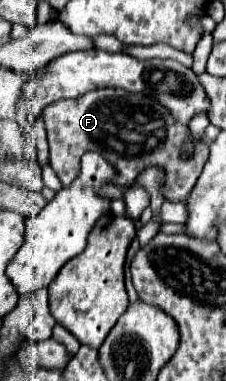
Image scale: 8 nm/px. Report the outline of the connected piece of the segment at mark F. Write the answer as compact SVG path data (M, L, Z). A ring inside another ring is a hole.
M122 88L108 90L108 92L90 90L78 98L62 98L58 102L52 102L50 106L46 106L42 110L42 118L44 118L46 132L48 132L48 142L50 142L50 166L54 168L54 172L58 174L58 178L62 180L64 186L68 186L76 178L78 168L80 168L80 156L88 150L96 150L116 166L118 178L114 180L114 184L120 184L120 186L132 184L136 180L136 176L142 172L142 168L148 164L164 166L164 170L166 170L164 196L170 202L182 202L196 184L209 156L209 145L196 143L190 158L182 158L182 146L192 138L188 126L178 124L160 102L154 102L154 98L150 98L146 94L132 94Z

